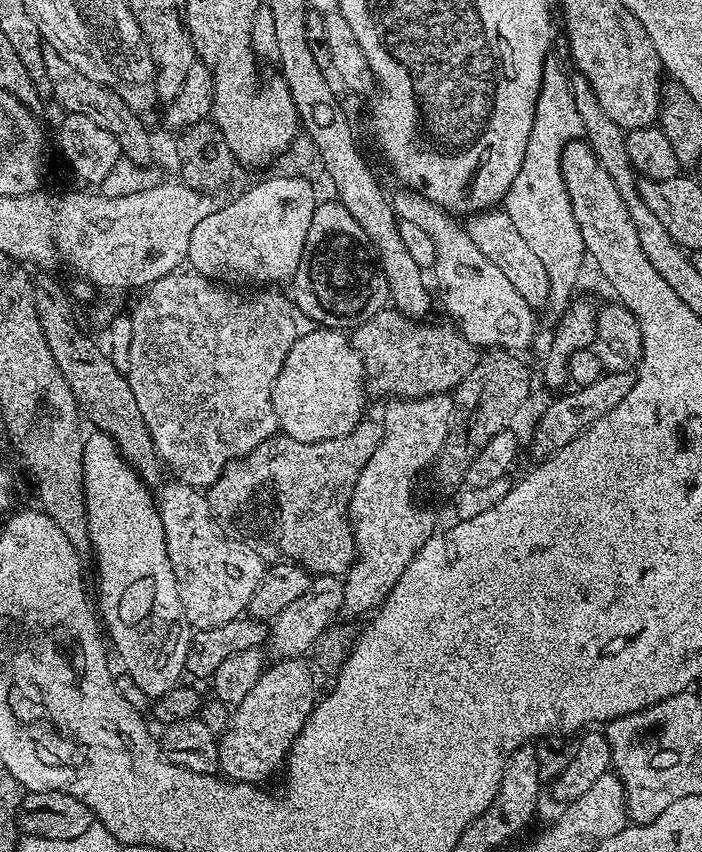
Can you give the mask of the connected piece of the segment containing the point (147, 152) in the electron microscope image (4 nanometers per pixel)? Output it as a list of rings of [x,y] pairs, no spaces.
[[[51,46],[45,47],[44,65],[46,66],[47,83],[52,83],[52,92],[56,95],[57,102],[64,107],[65,113],[82,114],[86,118],[91,118],[93,122],[98,122],[98,126],[102,126],[102,130],[110,130],[110,134],[114,134],[114,138],[118,138],[121,153],[127,159],[129,156],[134,163],[144,164],[151,158],[152,144],[148,141],[148,132],[144,129],[143,122],[140,121],[143,119],[137,113],[131,112],[126,106],[126,102],[122,102],[122,98],[118,98],[118,94],[114,94],[98,82],[90,82],[90,78],[86,78],[86,74],[74,70],[74,66],[70,66],[70,62],[66,62],[66,58],[62,58],[60,51]]]

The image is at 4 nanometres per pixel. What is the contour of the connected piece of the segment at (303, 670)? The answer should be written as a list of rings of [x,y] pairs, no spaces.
[[[277,659],[275,663],[273,668],[272,665],[265,667],[258,682],[254,682],[254,687],[250,689],[250,694],[246,694],[246,698],[242,698],[242,702],[234,705],[231,709],[228,728],[218,736],[219,771],[233,782],[260,786],[268,782],[264,780],[270,779],[275,772],[277,775],[283,769],[288,759],[288,751],[298,738],[302,726],[306,726],[313,708],[318,703],[318,695],[316,696],[317,677],[307,659]]]

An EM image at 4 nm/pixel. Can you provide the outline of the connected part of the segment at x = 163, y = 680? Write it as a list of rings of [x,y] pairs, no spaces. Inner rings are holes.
[[[89,431],[84,441],[84,498],[89,542],[96,558],[96,576],[100,579],[98,616],[106,629],[107,639],[110,644],[112,639],[124,663],[123,671],[134,678],[142,694],[155,698],[176,687],[185,675],[190,625],[178,598],[178,586],[166,550],[160,510],[153,493],[151,496],[148,492],[151,492],[149,485],[124,460],[116,449],[116,443],[104,432]]]

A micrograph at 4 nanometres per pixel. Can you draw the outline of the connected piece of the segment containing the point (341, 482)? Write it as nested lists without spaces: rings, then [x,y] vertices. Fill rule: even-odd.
[[[361,419],[360,423],[354,426],[354,430],[350,430],[348,434],[342,434],[338,438],[330,438],[329,440],[298,442],[293,436],[277,434],[272,439],[259,444],[254,450],[250,450],[250,454],[241,456],[240,459],[227,464],[223,474],[206,490],[212,519],[216,521],[220,531],[225,536],[245,544],[250,550],[254,550],[265,562],[299,562],[310,574],[343,577],[358,558],[356,543],[352,537],[352,525],[348,518],[348,503],[352,497],[354,486],[358,482],[358,474],[362,474],[366,462],[370,462],[370,454],[374,454],[374,450],[378,450],[378,442],[382,442],[384,437],[383,423],[379,419],[368,419]]]

